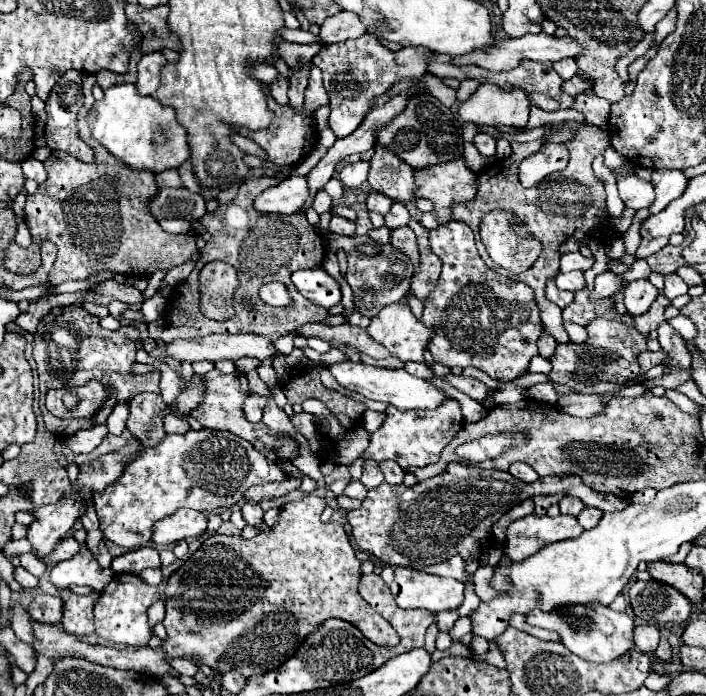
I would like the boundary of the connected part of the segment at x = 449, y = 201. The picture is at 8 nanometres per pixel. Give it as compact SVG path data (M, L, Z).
M462 159L414 171L414 197L430 199L434 203L432 211L438 215L438 223L448 223L452 219L450 207L454 203L466 203L474 195L476 175Z

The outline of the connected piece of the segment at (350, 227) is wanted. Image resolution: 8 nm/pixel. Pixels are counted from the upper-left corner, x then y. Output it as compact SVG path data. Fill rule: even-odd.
M332 215L332 221L330 221L330 231L332 233L338 233L338 235L354 235L354 229L356 229L356 223L354 221L348 221L340 215Z

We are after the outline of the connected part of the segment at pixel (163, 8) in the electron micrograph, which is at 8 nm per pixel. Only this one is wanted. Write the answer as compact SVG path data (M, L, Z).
M126 5L126 17L128 21L132 21L134 25L138 25L138 29L144 35L142 47L140 51L152 53L152 51L162 51L162 49L180 49L180 39L176 33L170 33L168 27L168 13L170 7L168 5L158 5L152 9L144 9L140 5Z

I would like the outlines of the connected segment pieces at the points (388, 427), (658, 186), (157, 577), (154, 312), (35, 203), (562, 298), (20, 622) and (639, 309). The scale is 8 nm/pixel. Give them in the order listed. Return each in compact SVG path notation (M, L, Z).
M456 399L444 401L444 405L440 405L438 411L402 411L390 405L386 409L384 425L376 433L372 433L372 443L364 449L360 457L372 459L376 463L390 459L396 461L404 471L408 467L426 467L440 459L442 449L462 429L462 423L464 419Z
M654 171L652 173L652 185L654 185L654 191L656 191L656 199L654 203L648 207L650 215L656 215L660 213L670 201L682 197L686 185L688 185L688 177L682 173L682 171Z
M144 569L140 573L140 579L148 585L160 585L162 583L162 569Z
M156 293L152 299L148 299L144 305L142 305L142 313L144 313L144 319L146 319L146 323L150 323L150 321L157 320L158 316L160 316L160 303L167 303L167 300L162 297L162 295L158 295Z
M96 141L96 147L94 147L94 161L92 161L92 163L84 163L84 161L80 161L80 159L76 159L76 157L64 153L64 151L52 151L52 155L44 161L44 167L46 167L46 171L48 171L48 181L42 183L36 193L32 193L32 195L26 197L26 207L24 207L24 211L26 211L26 225L28 225L30 235L32 235L32 245L28 248L17 248L17 244L11 243L8 245L4 255L4 266L8 271L18 273L18 275L34 273L41 265L40 243L42 243L44 239L50 239L50 241L58 247L58 257L56 257L56 261L54 261L54 267L50 269L50 283L52 283L52 285L60 285L60 283L70 281L70 279L86 279L86 277L90 277L92 273L98 273L98 271L104 271L104 269L114 271L114 273L122 273L122 275L132 275L132 277L150 277L156 269L166 269L166 271L168 271L168 269L172 269L172 267L176 267L176 265L180 265L180 263L184 263L184 261L188 261L188 259L198 251L198 249L196 249L196 233L194 233L194 231L184 233L184 235L166 233L166 231L160 227L160 223L150 215L148 203L150 203L150 201L154 199L154 195L158 193L158 185L156 185L156 181L154 181L154 175L148 173L148 171L136 171L136 169L130 169L128 165L122 165L122 161L118 161L118 157L112 157L112 153L108 153L108 149L104 149L104 145L98 145L98 141Z
M548 279L548 285L546 285L546 297L548 297L548 301L552 301L552 303L556 303L558 307L562 307L562 309L564 309L566 305L570 305L570 303L572 303L572 299L574 299L574 293L556 289L556 283L554 283L554 279Z
M16 603L14 607L14 621L12 621L12 629L18 639L22 639L23 642L32 646L33 631L30 627L30 617L28 613L22 609L20 603Z
M648 279L632 281L624 289L624 305L626 305L626 311L632 317L642 315L642 313L646 313L650 309L650 305L654 303L656 297L658 297L658 289Z

